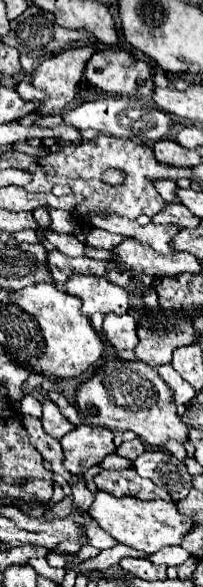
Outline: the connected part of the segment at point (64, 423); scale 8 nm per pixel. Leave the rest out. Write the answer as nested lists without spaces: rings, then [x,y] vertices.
[[[43,401],[43,427],[45,431],[51,435],[51,437],[57,437],[61,439],[67,431],[73,429],[73,425],[61,415],[59,407],[53,403],[53,401]]]

